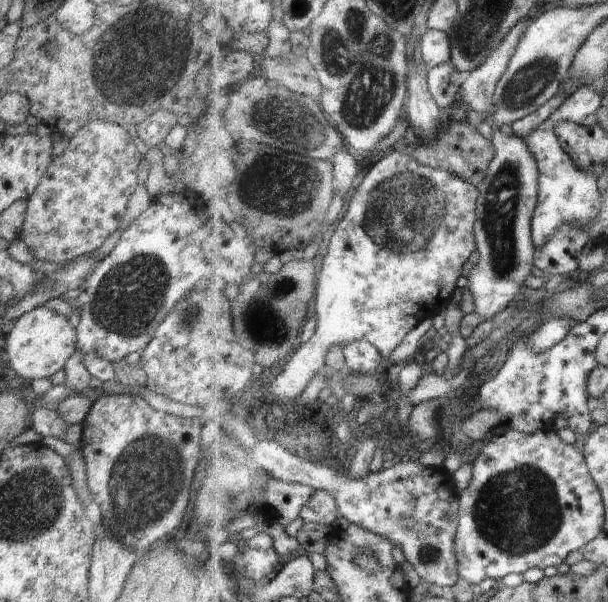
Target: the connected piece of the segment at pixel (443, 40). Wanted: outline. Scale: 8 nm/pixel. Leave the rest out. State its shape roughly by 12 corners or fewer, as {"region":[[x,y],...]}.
{"region":[[426,28],[422,58],[429,67],[452,63],[449,33]]}

